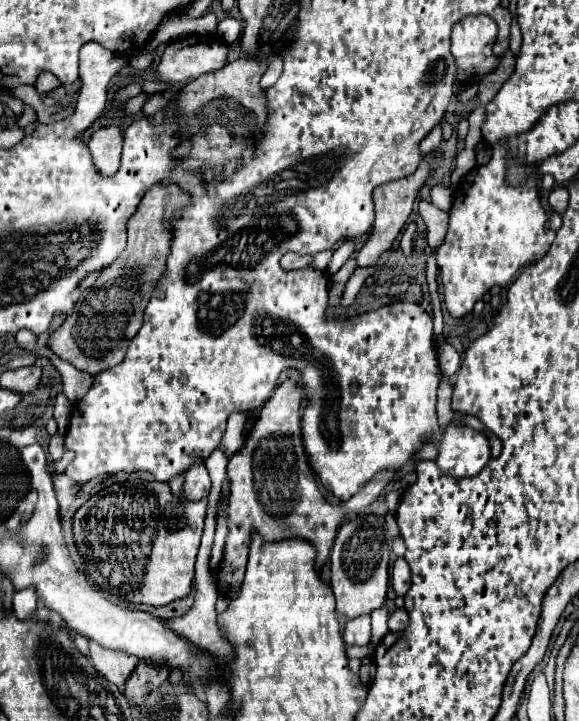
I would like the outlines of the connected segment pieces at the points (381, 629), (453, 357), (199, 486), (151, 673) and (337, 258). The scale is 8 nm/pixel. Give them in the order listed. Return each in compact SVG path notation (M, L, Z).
M384 604L380 609L371 613L371 640L370 643L377 645L388 633L387 621L389 617L388 606Z
M450 343L439 348L437 357L443 376L452 376L459 369L461 356L457 351L454 351L454 347Z
M204 463L192 465L186 473L186 483L184 483L184 497L190 501L200 501L210 493L210 477L208 471L204 467Z
M138 663L138 667L134 669L134 673L128 677L124 693L126 699L134 705L140 705L146 701L146 695L160 687L166 679L168 679L168 669L166 667L156 667L156 665L148 665L148 663Z
M344 241L344 243L334 251L334 255L332 255L330 263L328 263L328 271L334 275L334 273L348 261L348 257L352 255L352 251L354 251L354 243L352 243L352 241Z

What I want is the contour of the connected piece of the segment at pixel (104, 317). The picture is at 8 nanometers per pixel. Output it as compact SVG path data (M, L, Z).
M156 183L146 191L138 211L128 221L128 243L122 255L110 267L102 269L98 283L82 293L84 297L74 305L68 319L50 335L48 347L58 357L90 375L98 375L124 359L130 341L142 327L142 313L148 299L162 271L166 271L174 213L186 205L190 205L190 193L184 193L176 183Z

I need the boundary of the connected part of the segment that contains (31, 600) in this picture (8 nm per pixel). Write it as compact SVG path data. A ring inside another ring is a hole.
M32 589L14 593L14 615L18 619L28 619L36 615L36 593Z

